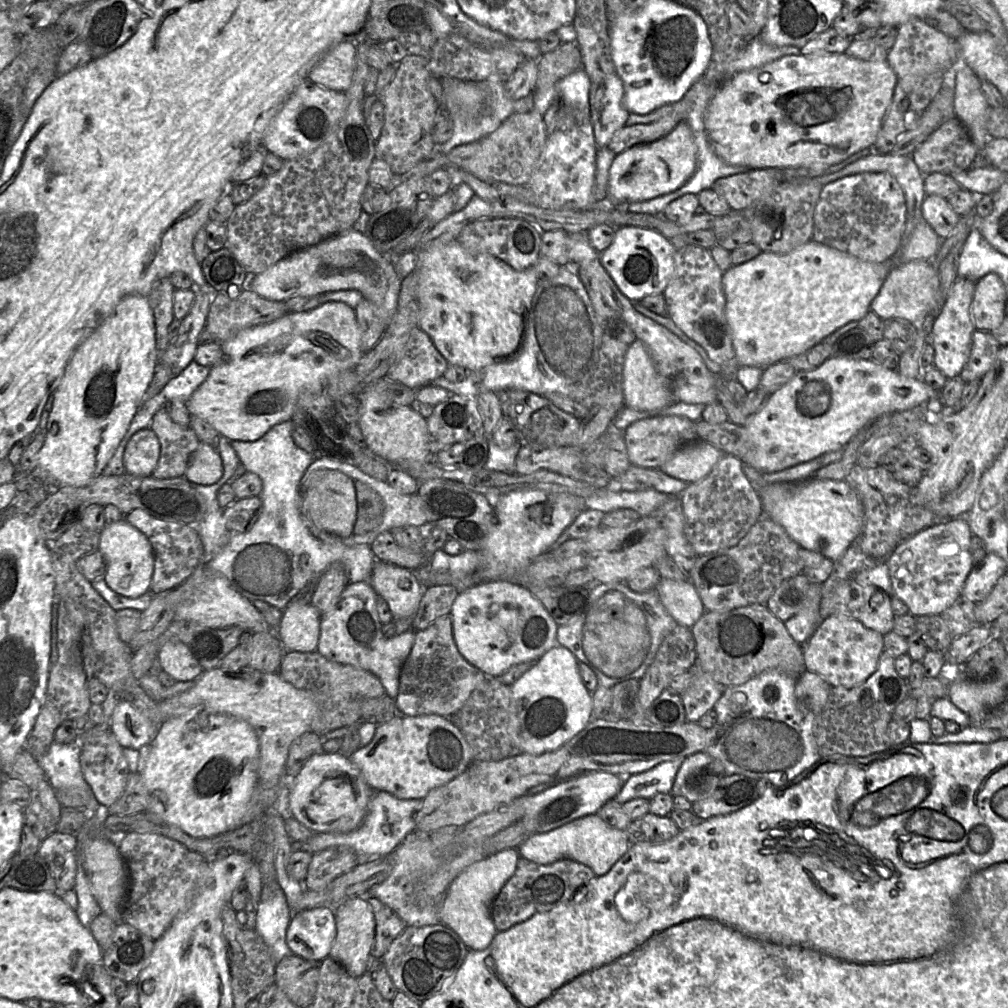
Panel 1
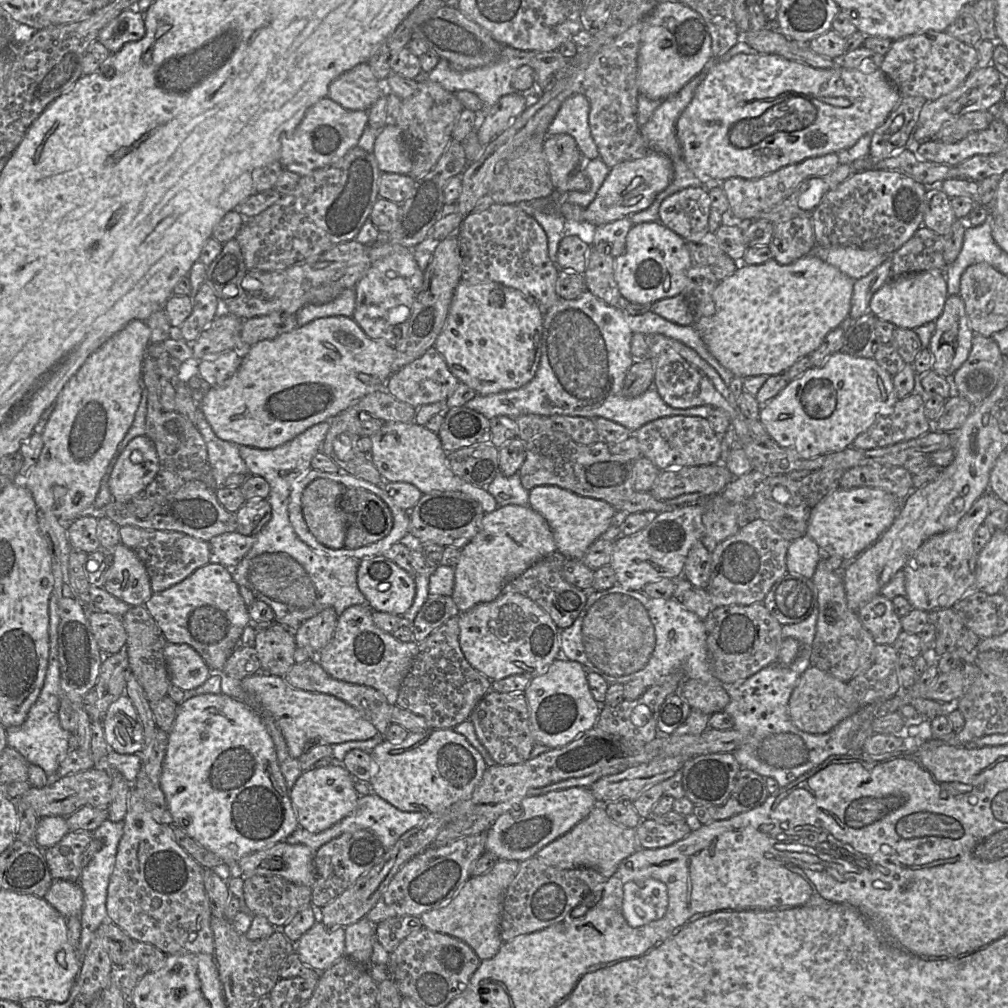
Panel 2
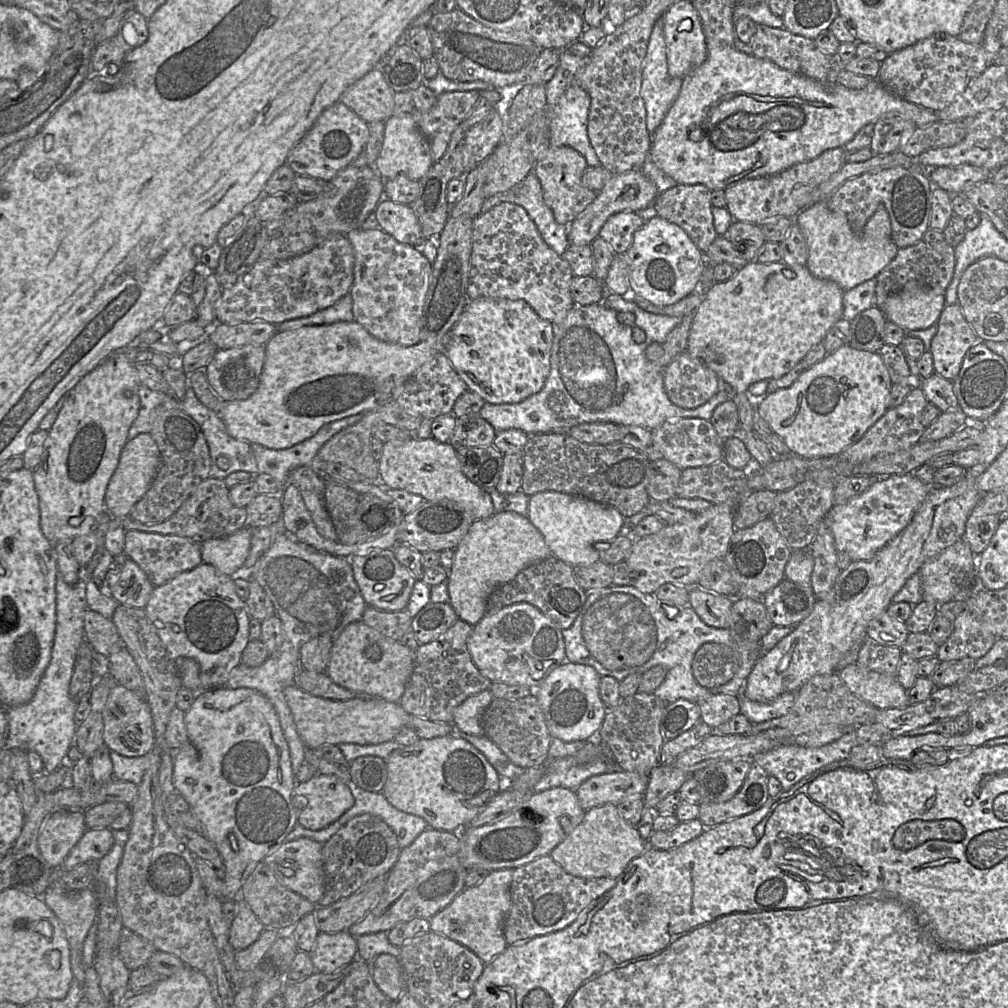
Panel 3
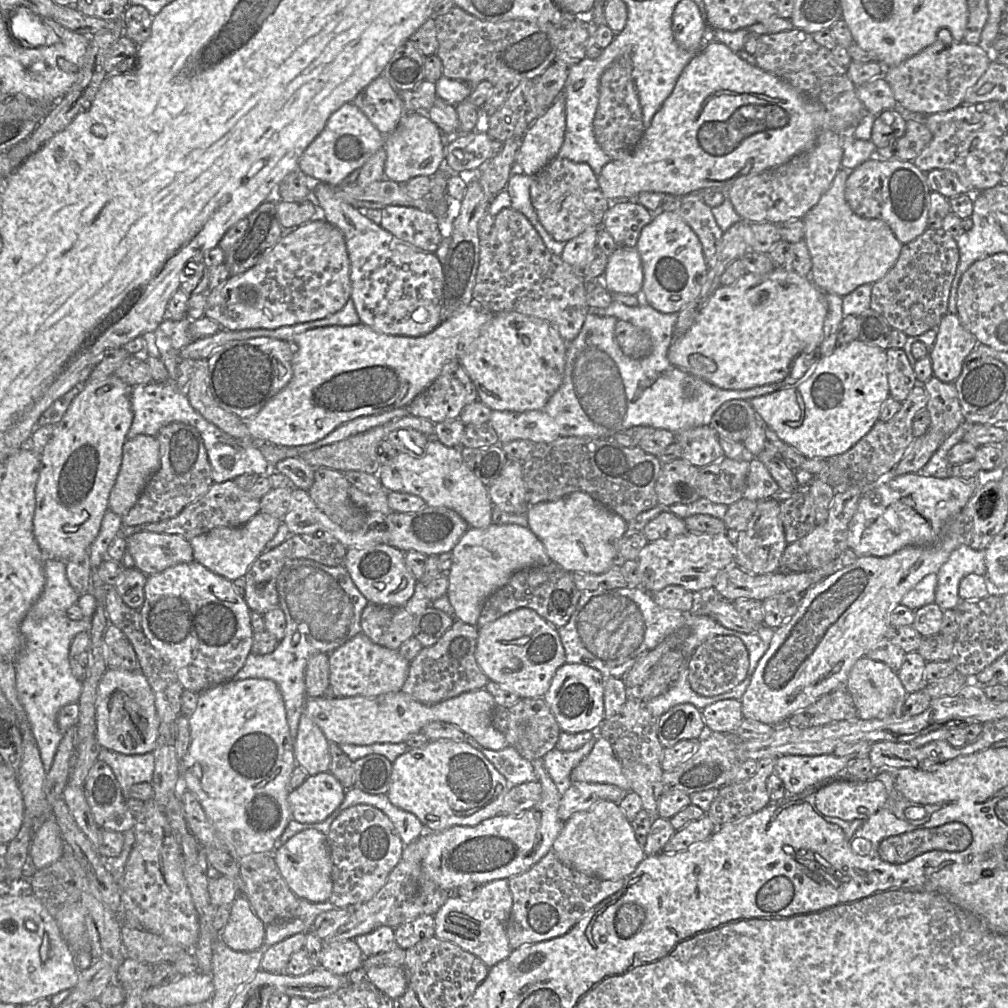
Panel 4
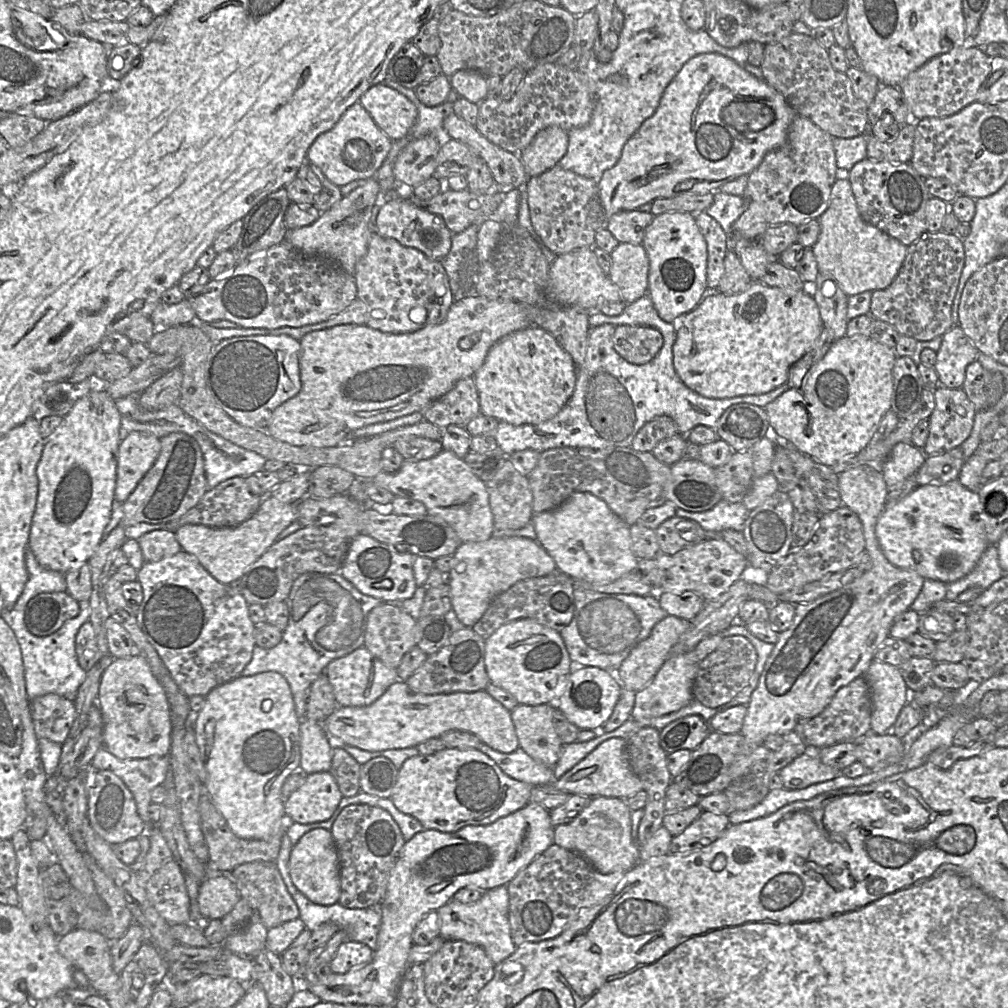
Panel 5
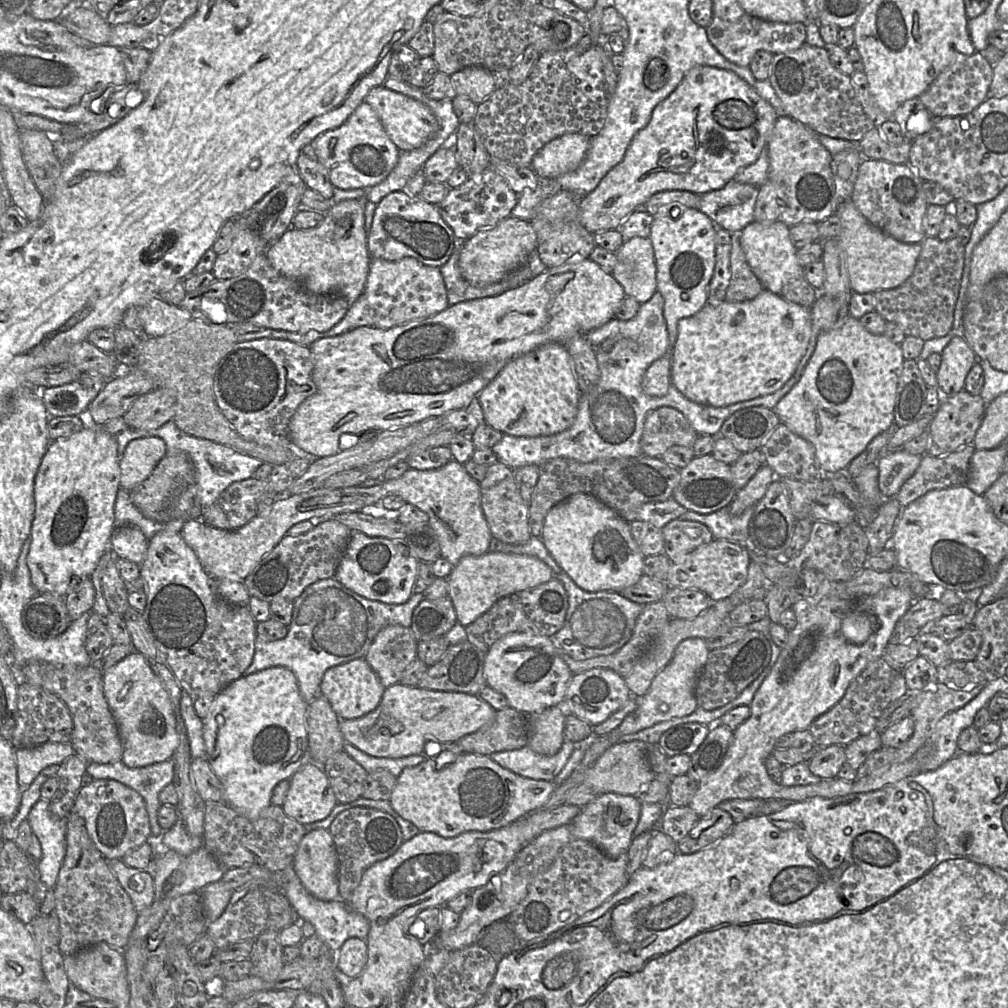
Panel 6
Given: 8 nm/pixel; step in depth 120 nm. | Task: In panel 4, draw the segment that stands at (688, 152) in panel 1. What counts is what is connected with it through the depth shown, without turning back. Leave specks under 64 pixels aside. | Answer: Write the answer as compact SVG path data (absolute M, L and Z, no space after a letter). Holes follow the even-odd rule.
M590 227L584 232L567 241L561 253L561 259L575 269L583 270L593 259L593 250L597 245L599 227Z

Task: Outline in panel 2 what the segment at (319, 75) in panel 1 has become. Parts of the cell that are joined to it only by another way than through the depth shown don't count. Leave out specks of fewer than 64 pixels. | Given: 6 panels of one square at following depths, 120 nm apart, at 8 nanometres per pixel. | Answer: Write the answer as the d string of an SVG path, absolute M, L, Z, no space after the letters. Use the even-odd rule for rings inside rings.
M367 63L342 73L328 88L328 97L348 110L368 111L384 93L384 86Z

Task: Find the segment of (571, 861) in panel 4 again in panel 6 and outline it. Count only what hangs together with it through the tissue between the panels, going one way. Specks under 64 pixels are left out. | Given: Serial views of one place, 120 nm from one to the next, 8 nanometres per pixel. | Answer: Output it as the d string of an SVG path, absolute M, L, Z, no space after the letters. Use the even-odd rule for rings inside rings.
M606 793L598 796L582 808L572 821L572 834L575 839L587 840L596 845L608 857L616 859L627 853L638 824L641 812L640 800L631 795Z

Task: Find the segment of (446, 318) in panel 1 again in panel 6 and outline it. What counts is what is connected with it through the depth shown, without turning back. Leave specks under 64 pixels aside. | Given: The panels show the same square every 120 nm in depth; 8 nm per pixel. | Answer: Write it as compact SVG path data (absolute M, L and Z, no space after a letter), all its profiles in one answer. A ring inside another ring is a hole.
M548 342L508 362L478 395L485 423L504 434L525 437L549 436L570 428L582 392L565 345Z

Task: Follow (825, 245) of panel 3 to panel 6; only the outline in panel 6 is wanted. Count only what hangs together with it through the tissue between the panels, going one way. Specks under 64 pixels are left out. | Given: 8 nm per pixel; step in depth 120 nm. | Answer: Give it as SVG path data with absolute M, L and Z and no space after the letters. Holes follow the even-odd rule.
M850 198L840 204L835 212L841 222L840 234L836 237L845 255L850 288L854 293L875 293L879 290L894 289L902 285L913 273L921 253L920 243L903 243L871 224L856 208Z

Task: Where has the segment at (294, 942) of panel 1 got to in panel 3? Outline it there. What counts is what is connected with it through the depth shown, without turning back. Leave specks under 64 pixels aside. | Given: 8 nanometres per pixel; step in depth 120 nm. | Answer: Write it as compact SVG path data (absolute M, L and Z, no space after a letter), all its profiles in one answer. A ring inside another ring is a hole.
M347 930L319 932L309 954L315 971L333 973L357 958L356 938Z

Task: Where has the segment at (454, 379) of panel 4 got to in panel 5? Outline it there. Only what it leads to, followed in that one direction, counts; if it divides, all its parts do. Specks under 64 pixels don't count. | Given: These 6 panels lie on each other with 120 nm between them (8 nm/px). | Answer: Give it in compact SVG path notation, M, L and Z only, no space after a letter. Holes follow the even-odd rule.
M473 377L460 379L453 388L430 403L423 411L424 420L443 429L449 425L465 426L481 413L479 395Z

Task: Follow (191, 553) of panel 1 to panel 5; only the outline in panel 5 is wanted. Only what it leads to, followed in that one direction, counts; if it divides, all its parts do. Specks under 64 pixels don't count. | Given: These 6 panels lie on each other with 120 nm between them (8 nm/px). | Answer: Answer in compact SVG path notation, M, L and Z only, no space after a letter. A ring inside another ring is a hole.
M154 530L138 540L145 562L157 562L182 550L175 533L168 530Z

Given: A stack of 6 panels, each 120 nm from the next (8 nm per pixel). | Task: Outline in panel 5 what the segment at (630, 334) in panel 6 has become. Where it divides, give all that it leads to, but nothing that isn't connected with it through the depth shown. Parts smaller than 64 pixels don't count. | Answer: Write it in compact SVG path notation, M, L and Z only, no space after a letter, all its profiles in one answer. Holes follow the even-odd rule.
M649 294L628 303L620 315L607 316L596 310L589 313L588 321L590 329L586 357L584 363L577 367L577 380L572 396L557 415L545 422L513 425L499 421L495 440L504 455L510 456L525 449L543 452L566 446L592 449L631 447L635 435L643 425L661 415L671 417L680 434L689 434L698 425L716 429L718 420L730 406L747 403L764 408L790 389L785 383L765 394L712 399L687 387L673 364L673 345L678 323L661 319ZM618 325L658 329L664 339L661 350L646 364L629 363L613 347L613 334Z

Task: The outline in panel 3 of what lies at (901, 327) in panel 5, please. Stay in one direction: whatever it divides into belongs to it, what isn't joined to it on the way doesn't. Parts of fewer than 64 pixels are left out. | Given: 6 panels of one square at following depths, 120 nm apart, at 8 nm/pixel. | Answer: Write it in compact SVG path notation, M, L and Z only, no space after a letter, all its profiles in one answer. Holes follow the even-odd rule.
M929 228L916 244L899 248L892 261L877 275L875 306L883 310L887 298L899 292L909 281L916 281L935 290L946 291L954 269L954 248L947 243L943 231Z

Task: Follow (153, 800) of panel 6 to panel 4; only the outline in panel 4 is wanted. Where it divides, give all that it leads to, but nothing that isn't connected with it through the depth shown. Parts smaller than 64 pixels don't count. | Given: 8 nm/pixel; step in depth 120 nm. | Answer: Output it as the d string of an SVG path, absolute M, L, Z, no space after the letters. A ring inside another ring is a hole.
M102 748L98 760L111 767L126 798L132 785L152 781L155 769L153 753L125 755Z

